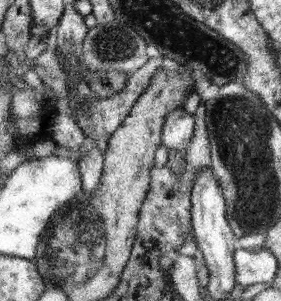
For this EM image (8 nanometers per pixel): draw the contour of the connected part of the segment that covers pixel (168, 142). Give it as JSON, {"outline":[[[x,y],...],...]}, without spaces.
{"outline":[[[179,106],[174,112],[171,112],[166,118],[164,129],[161,133],[161,144],[166,148],[176,148],[184,154],[187,144],[193,138],[193,128],[195,118],[193,114],[186,112],[183,106]]]}

